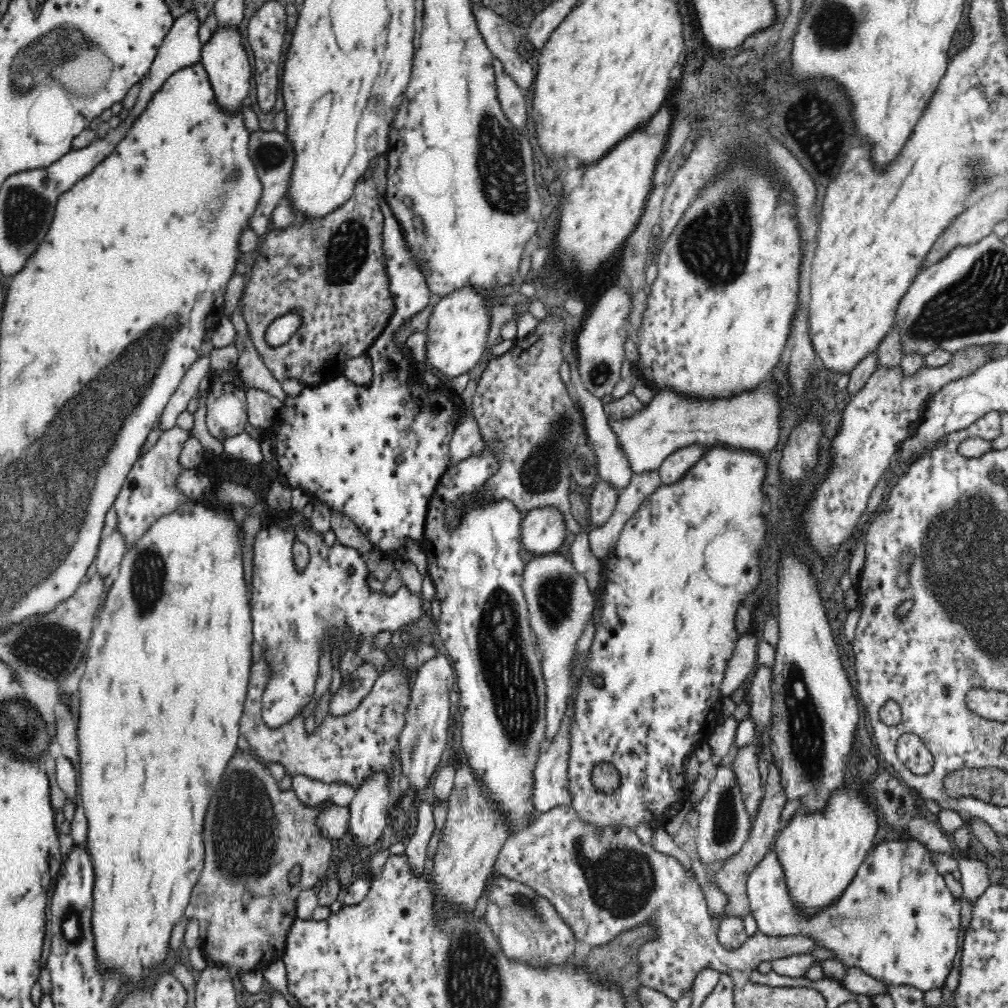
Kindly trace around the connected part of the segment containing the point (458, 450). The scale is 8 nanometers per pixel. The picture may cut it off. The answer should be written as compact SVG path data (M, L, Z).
M471 415L464 424L456 427L451 436L451 464L458 464L460 460L468 458L470 455L484 455L487 452L487 445L483 436L480 436L478 421Z

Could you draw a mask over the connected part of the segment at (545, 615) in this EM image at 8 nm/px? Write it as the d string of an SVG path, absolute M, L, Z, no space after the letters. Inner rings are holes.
M553 553L534 555L521 574L521 587L530 611L529 622L538 651L542 658L547 701L545 740L549 744L562 728L568 708L571 673L569 663L574 654L576 640L586 620L596 609L596 596L589 593L586 581L577 574L572 563L562 555Z

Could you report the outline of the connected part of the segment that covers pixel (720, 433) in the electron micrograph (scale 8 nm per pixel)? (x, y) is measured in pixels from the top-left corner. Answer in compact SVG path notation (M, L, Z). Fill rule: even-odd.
M665 387L656 391L654 398L646 407L642 407L629 416L615 418L607 417L608 424L614 432L614 437L618 441L617 445L623 450L633 474L644 474L644 472L658 471L662 462L674 454L676 450L688 448L695 444L700 448L711 447L712 444L724 443L730 447L742 447L746 450L770 450L778 442L778 398L776 392L772 394L770 388L756 388L752 394L738 393L732 397L718 397L717 399L704 399L704 397L688 397L680 395L674 389Z

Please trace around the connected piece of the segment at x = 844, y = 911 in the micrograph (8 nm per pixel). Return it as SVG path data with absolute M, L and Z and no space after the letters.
M916 838L910 842L884 842L868 854L848 888L833 904L826 905L814 916L801 916L790 899L786 875L776 853L771 850L757 864L747 880L750 912L756 921L757 932L769 937L807 936L816 946L836 951L836 959L845 966L856 966L886 986L908 984L920 990L942 988L958 952L961 928L960 899L947 889L946 879L932 862L931 851Z

